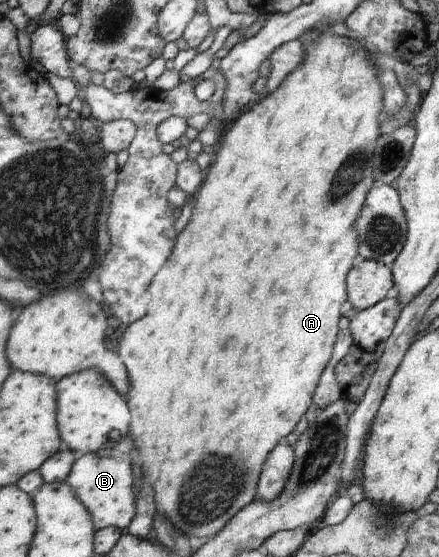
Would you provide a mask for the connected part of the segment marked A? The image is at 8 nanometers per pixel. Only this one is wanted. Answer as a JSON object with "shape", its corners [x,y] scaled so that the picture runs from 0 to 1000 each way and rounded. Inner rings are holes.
{"shape":[[[736,47],[733,57],[727,61],[720,74],[706,70],[690,70],[692,84],[697,90],[695,111],[681,124],[670,131],[663,131],[647,145],[645,151],[626,165],[608,167],[608,174],[601,181],[590,187],[569,189],[556,197],[547,208],[538,210],[531,217],[531,226],[508,248],[501,250],[499,257],[492,259],[492,269],[497,280],[492,282],[490,293],[474,302],[469,323],[453,338],[449,354],[449,372],[440,379],[440,393],[435,400],[421,408],[421,415],[412,415],[401,427],[403,443],[394,447],[394,465],[385,465],[385,472],[376,472],[376,479],[367,479],[367,487],[358,490],[358,501],[349,501],[349,540],[339,544],[339,566],[303,583],[294,583],[294,591],[285,592],[285,601],[276,609],[276,627],[271,627],[271,637],[276,645],[285,645],[285,659],[294,659],[294,680],[303,680],[303,695],[294,695],[294,731],[303,731],[303,774],[298,774],[298,788],[317,810],[317,835],[321,842],[330,846],[326,849],[326,864],[330,864],[346,878],[353,878],[351,885],[355,892],[355,907],[360,921],[378,934],[385,935],[401,950],[408,950],[419,961],[428,964],[474,964],[490,966],[528,934],[547,923],[558,910],[565,910],[585,896],[588,876],[592,871],[592,858],[601,846],[604,831],[610,829],[613,817],[629,808],[629,801],[638,799],[640,788],[649,788],[654,781],[663,781],[667,774],[674,774],[679,761],[692,752],[704,727],[713,722],[713,706],[722,698],[722,688],[736,675],[736,666],[745,661],[745,652],[754,648],[754,637],[759,637],[759,619],[768,612],[774,601],[772,592],[772,573],[781,567],[777,562],[777,551],[781,544],[793,540],[793,504],[795,487],[804,483],[809,476],[809,465],[813,465],[813,447],[820,447],[820,425],[818,417],[809,415],[811,399],[820,393],[822,379],[831,370],[838,357],[838,348],[845,339],[856,332],[850,316],[850,282],[854,280],[856,259],[868,246],[868,224],[875,210],[875,156],[866,149],[866,129],[847,106],[847,101],[838,95],[836,81],[827,81],[831,75],[822,66],[800,72],[779,65],[768,65],[765,59],[754,56],[754,47]]]}

